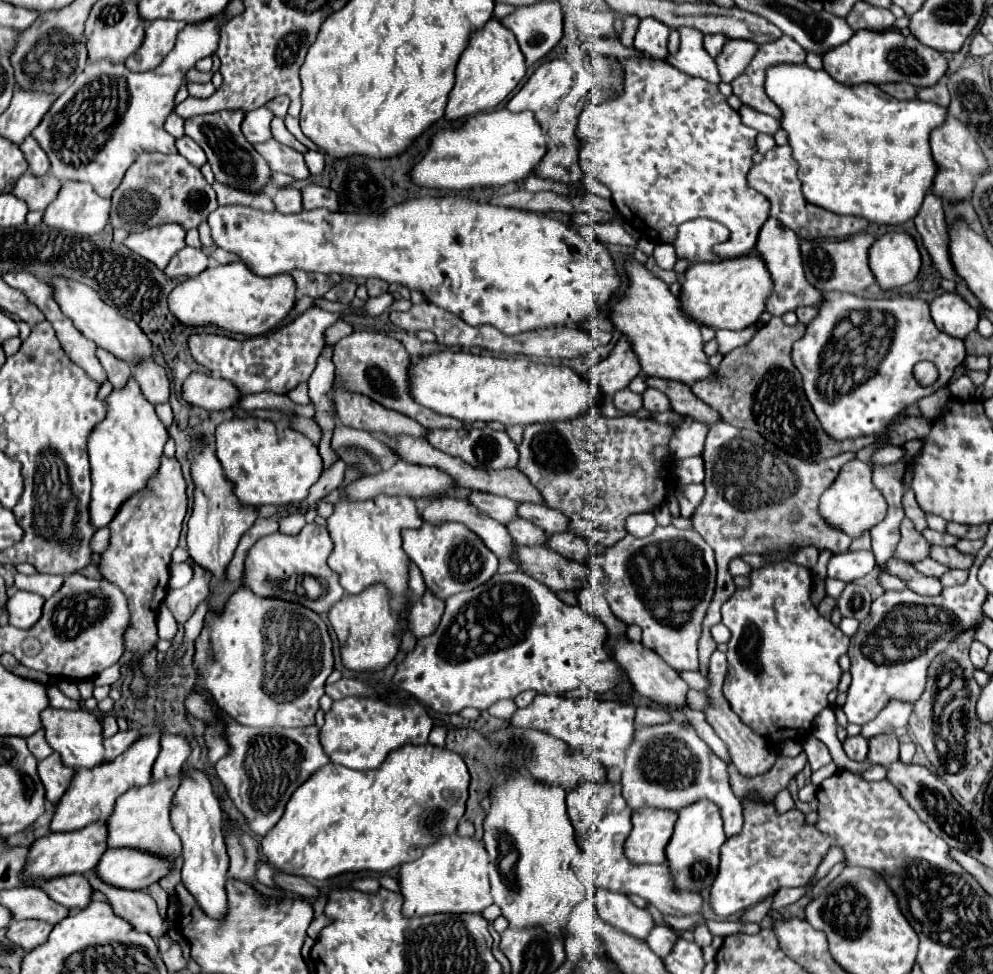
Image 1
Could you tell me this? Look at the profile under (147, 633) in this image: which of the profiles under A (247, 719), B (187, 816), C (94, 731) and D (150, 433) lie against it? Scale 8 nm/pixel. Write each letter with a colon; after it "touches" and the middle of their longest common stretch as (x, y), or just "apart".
A: apart
B: apart
C: apart
D: touches (137, 492)

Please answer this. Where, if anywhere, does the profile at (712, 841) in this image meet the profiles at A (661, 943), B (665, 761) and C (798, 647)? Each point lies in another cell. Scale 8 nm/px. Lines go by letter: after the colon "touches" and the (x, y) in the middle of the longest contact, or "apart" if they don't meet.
A: apart
B: touches (718, 809)
C: apart

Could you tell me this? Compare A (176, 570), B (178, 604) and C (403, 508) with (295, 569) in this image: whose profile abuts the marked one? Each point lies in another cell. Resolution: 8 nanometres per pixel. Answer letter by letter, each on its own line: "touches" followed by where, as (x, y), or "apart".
A: apart
B: apart
C: touches (328, 558)

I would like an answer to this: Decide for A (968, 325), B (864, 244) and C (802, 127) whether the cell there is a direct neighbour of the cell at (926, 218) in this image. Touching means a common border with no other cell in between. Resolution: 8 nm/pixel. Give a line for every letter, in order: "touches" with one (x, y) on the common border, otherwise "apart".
A: touches (966, 300)
B: apart
C: touches (920, 204)

